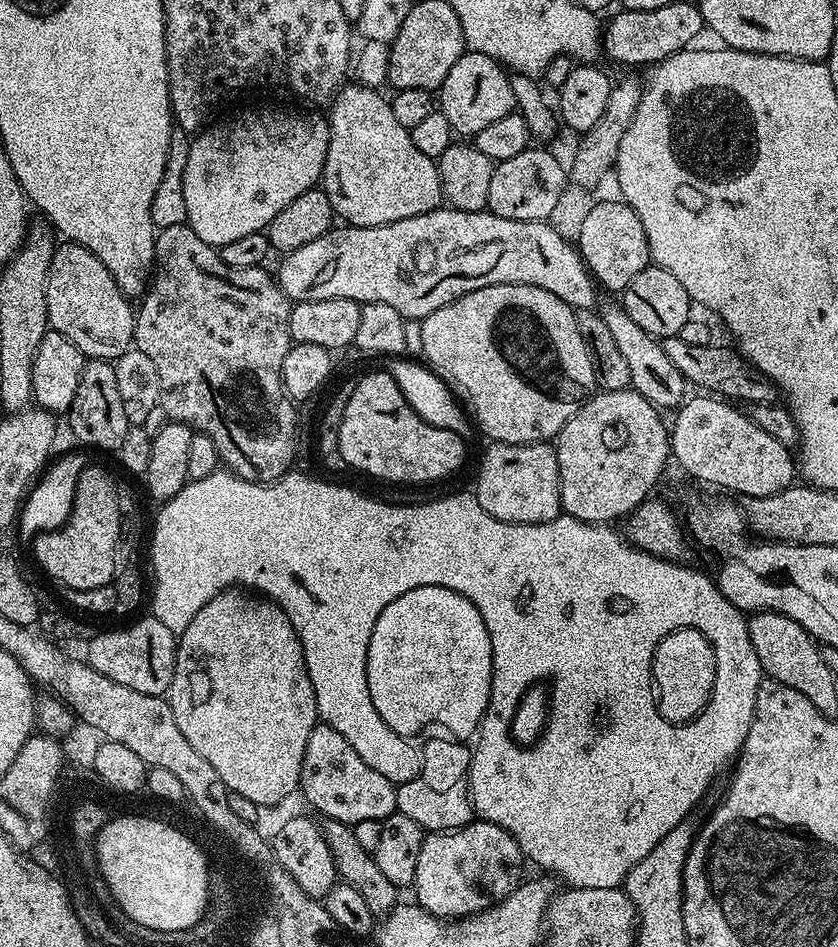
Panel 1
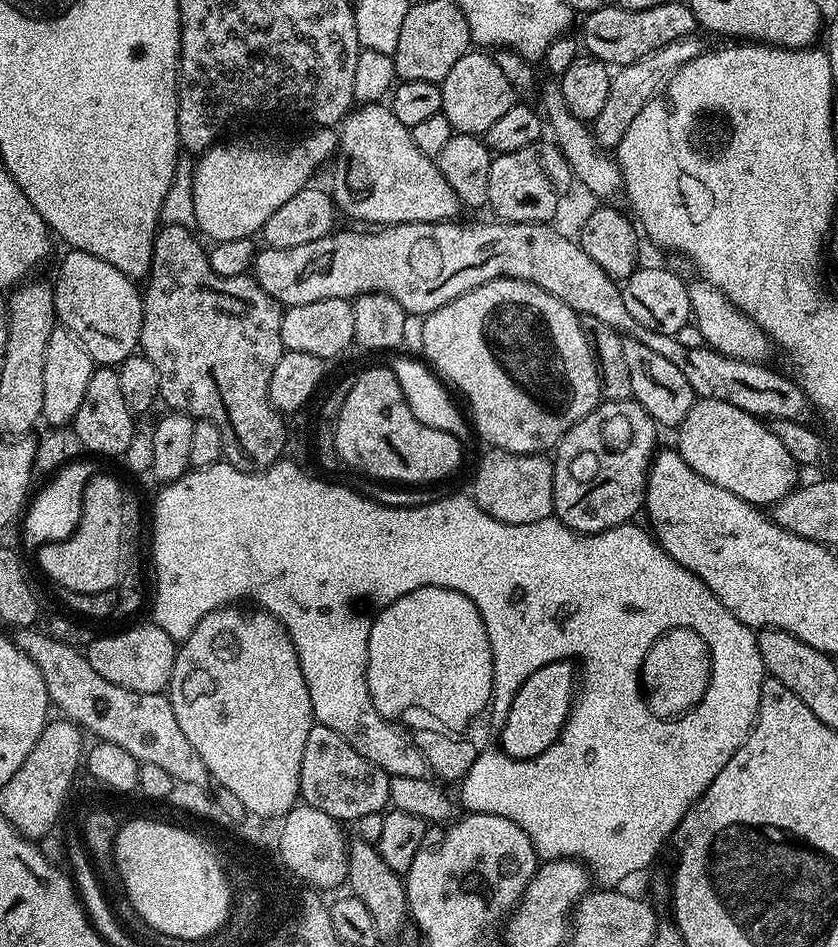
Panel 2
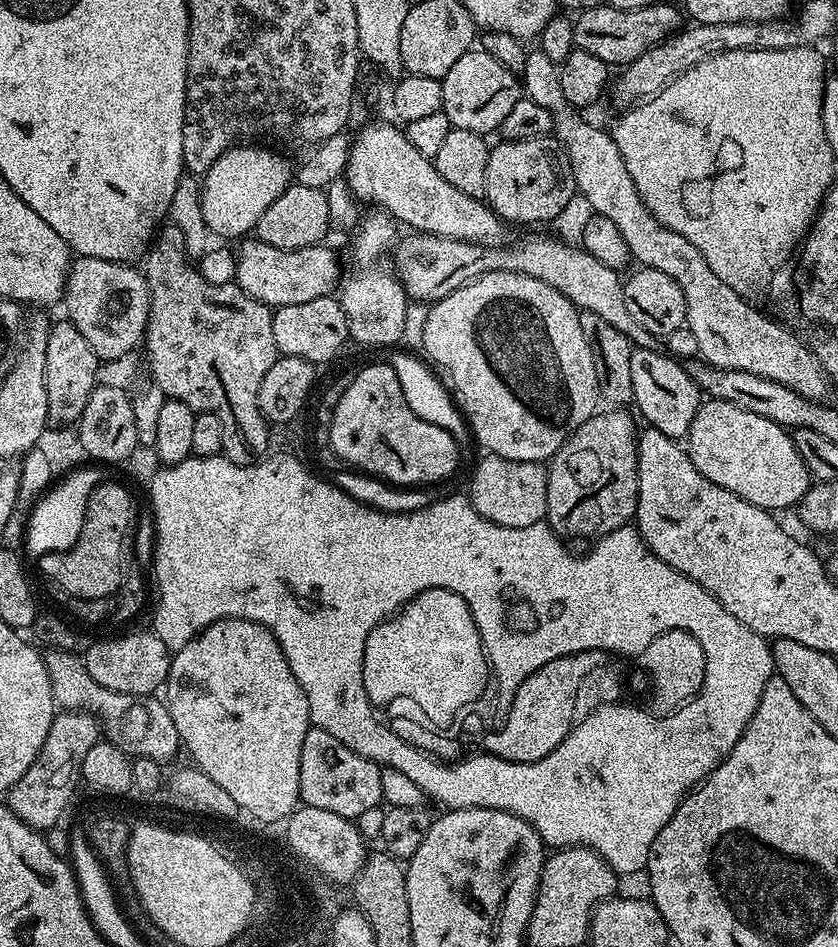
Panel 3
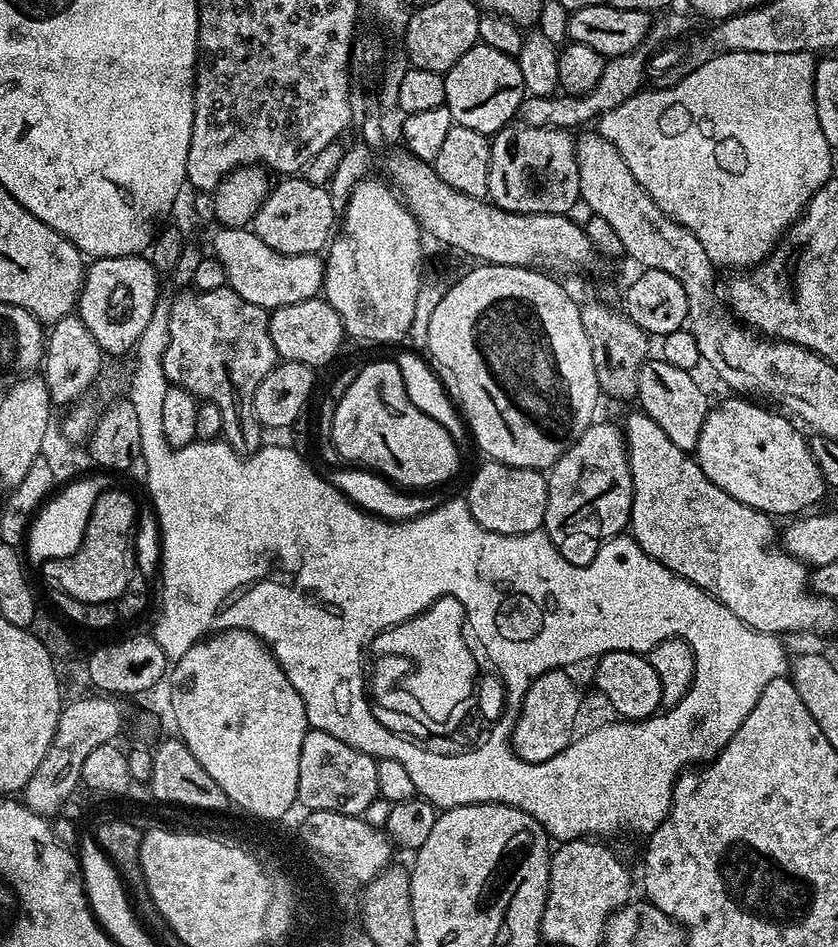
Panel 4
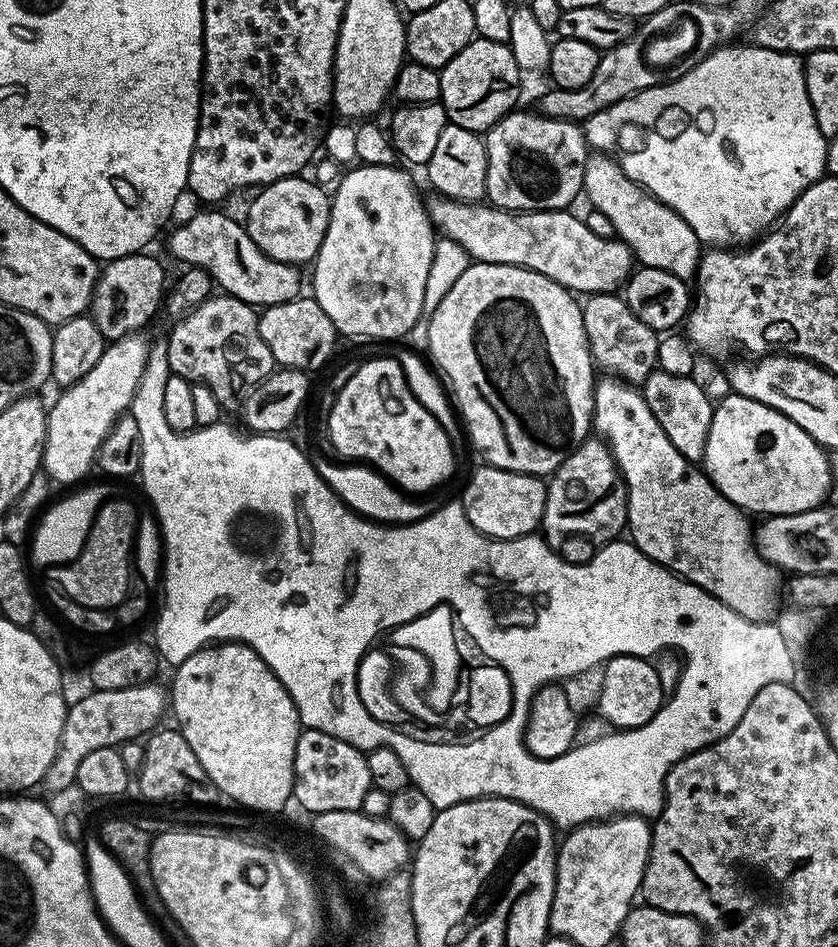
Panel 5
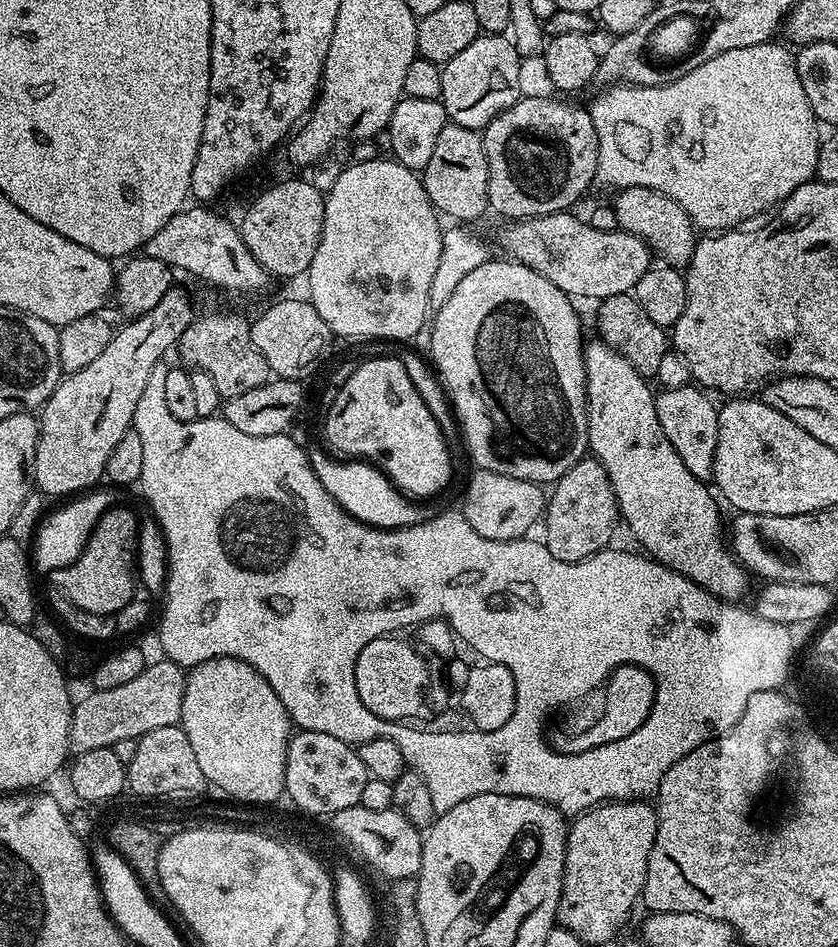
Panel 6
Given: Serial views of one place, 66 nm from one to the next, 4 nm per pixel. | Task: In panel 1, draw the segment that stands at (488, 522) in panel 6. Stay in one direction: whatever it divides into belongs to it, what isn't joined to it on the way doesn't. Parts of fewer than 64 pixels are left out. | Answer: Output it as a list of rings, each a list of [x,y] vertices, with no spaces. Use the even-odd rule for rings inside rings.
[[[497,444],[487,445],[480,469],[476,472],[474,494],[494,518],[511,524],[541,524],[561,515],[560,475],[555,447],[542,444]]]

